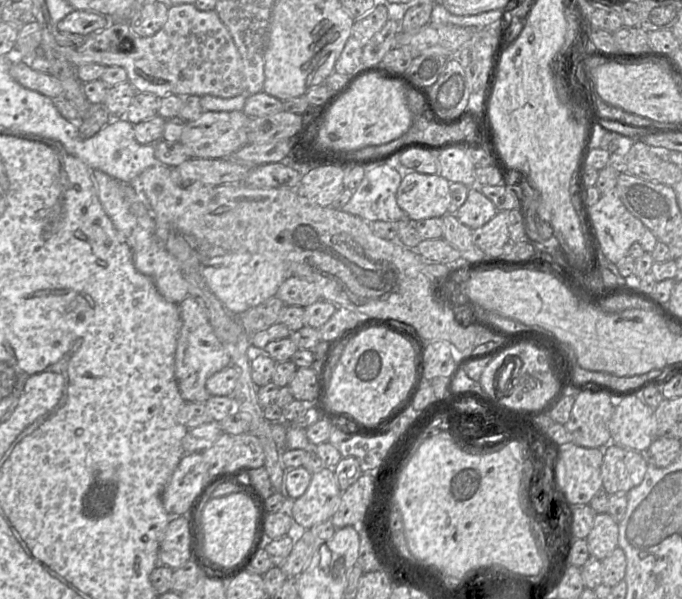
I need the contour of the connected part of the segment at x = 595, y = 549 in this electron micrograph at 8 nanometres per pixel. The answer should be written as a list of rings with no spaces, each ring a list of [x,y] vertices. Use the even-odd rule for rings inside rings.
[[[596,514],[594,525],[586,538],[590,556],[603,560],[618,547],[618,523],[608,514]]]

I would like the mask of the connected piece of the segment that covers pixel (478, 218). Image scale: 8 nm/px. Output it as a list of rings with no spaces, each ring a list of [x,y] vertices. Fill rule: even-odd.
[[[479,187],[468,188],[466,201],[457,210],[455,216],[463,225],[475,230],[490,221],[498,210]]]

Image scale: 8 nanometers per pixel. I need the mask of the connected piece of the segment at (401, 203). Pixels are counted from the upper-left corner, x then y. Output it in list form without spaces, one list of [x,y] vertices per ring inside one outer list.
[[[404,171],[396,191],[397,204],[409,220],[443,217],[451,202],[449,184],[439,174]]]

